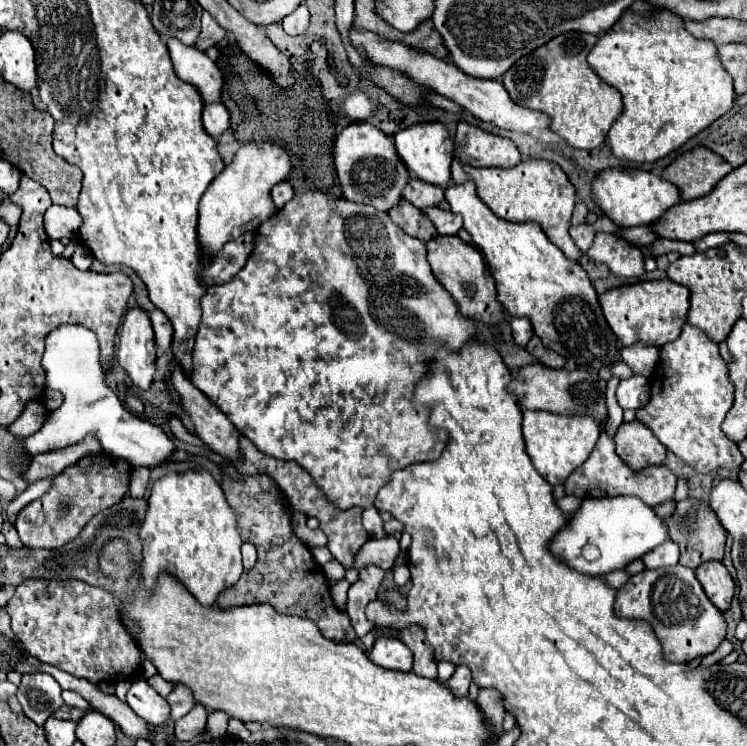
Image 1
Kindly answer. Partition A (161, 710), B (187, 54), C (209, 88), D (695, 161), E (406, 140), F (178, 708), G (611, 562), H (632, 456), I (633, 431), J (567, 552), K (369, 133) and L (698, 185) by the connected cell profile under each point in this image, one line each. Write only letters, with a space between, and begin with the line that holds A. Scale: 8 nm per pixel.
A
B C
D L
E
F
G J
H I
K

